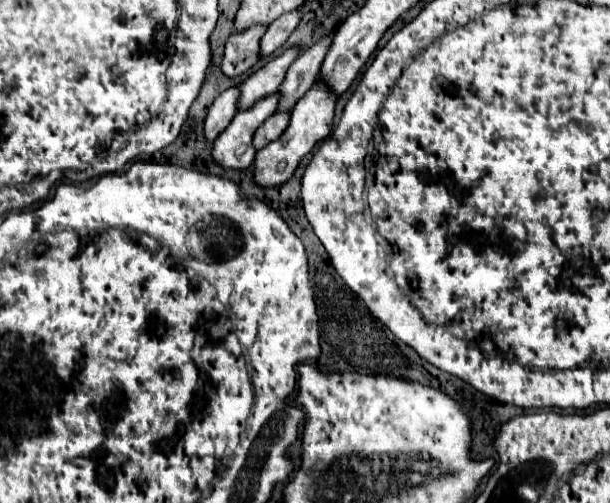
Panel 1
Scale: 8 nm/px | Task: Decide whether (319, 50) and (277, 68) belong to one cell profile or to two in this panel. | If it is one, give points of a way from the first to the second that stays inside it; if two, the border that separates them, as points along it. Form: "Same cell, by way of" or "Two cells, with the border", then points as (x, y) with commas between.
Two cells, with the border (278, 93), (279, 86), (281, 86), (281, 84), (283, 83), (283, 80), (287, 75), (287, 70), (289, 69), (289, 66), (300, 56), (300, 53)

